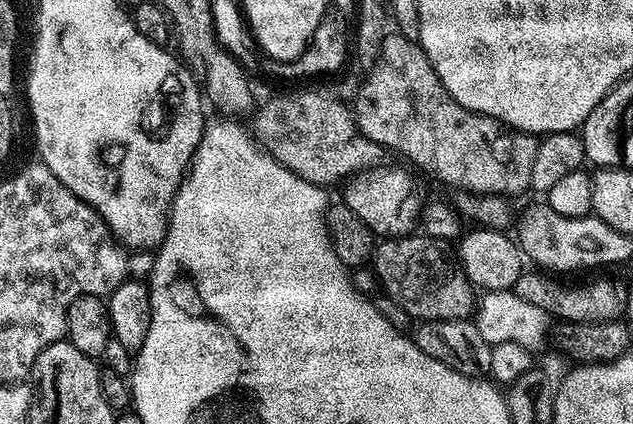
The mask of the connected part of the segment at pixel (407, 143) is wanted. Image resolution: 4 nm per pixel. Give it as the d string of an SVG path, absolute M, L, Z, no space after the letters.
M393 33L383 41L382 53L375 67L368 71L358 100L352 103L354 119L368 138L376 141L384 149L392 147L407 155L416 166L434 173L442 182L458 191L472 191L475 195L504 195L515 197L521 191L530 191L532 165L536 161L539 140L533 134L516 131L479 111L460 105L444 89L432 61L424 53L421 43L407 35Z

